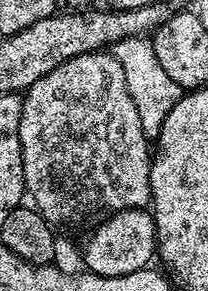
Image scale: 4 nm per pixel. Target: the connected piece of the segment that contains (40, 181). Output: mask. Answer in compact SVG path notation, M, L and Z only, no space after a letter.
M113 52L76 55L36 79L22 97L20 143L26 192L33 208L51 226L70 225L93 213L119 213L121 209L144 209L151 204L152 145L144 135L144 127L140 127L136 103L132 103L132 95L128 95L124 67L116 63Z

